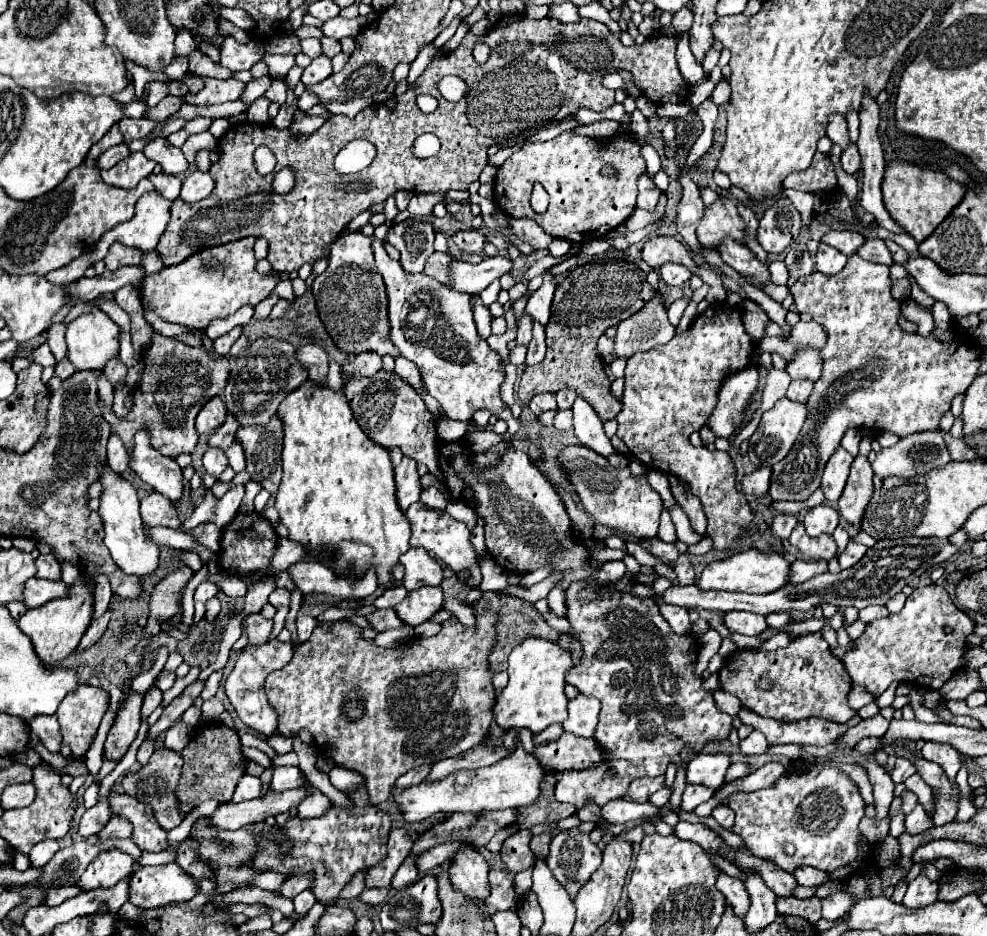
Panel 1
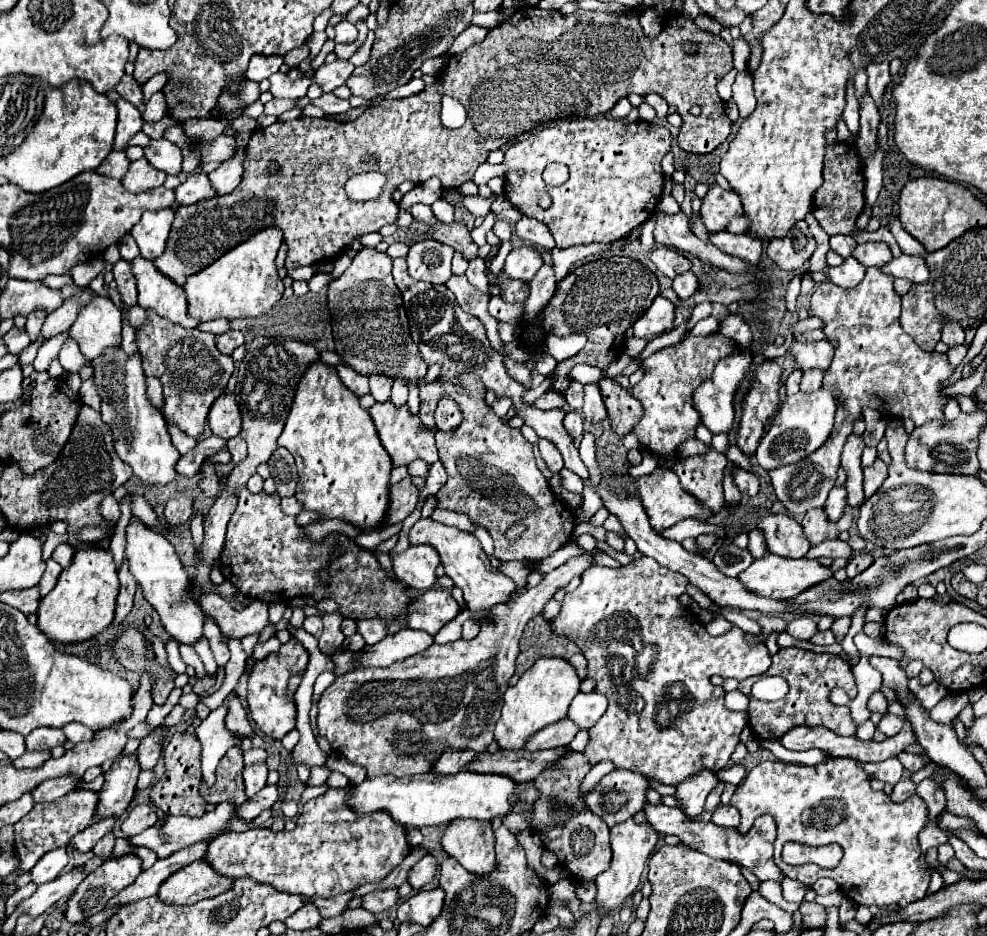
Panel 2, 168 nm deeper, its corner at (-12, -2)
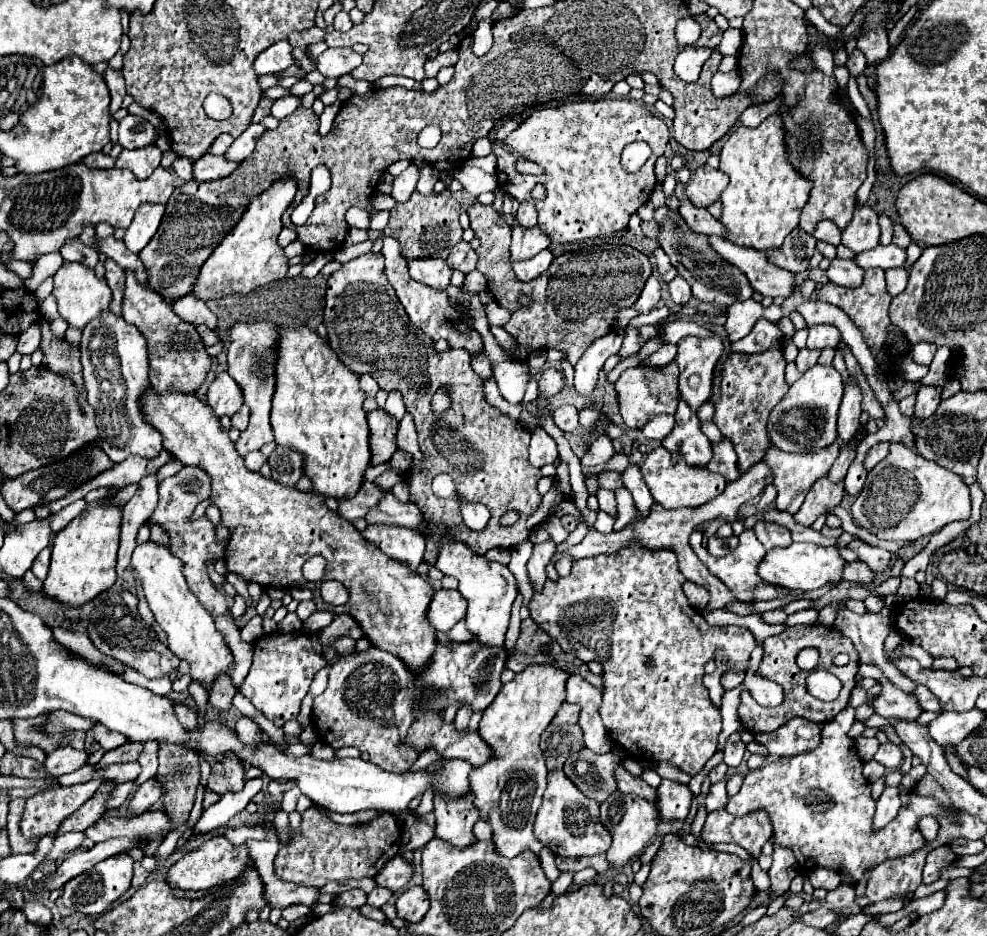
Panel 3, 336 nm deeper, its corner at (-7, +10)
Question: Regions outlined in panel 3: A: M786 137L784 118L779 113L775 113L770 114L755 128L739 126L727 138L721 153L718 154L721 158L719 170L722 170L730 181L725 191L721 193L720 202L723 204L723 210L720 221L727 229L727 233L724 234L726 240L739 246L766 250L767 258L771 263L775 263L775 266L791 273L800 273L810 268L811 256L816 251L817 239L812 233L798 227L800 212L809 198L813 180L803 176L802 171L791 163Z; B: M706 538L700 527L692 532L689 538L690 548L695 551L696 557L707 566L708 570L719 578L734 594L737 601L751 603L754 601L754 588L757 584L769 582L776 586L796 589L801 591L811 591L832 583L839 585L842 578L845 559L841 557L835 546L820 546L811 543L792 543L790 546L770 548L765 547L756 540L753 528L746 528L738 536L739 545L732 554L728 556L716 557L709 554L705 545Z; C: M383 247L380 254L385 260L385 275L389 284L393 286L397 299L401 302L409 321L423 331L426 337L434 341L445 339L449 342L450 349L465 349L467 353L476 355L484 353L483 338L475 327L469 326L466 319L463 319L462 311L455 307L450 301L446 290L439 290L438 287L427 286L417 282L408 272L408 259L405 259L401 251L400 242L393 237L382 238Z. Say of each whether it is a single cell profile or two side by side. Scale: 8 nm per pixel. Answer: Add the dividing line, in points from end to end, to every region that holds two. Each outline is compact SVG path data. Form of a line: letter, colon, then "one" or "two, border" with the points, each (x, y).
A: two, border (797, 227), (784, 238), (779, 246), (770, 247), (766, 251)
B: two, border (766, 550), (758, 562), (756, 570), (756, 573), (764, 582)
C: one

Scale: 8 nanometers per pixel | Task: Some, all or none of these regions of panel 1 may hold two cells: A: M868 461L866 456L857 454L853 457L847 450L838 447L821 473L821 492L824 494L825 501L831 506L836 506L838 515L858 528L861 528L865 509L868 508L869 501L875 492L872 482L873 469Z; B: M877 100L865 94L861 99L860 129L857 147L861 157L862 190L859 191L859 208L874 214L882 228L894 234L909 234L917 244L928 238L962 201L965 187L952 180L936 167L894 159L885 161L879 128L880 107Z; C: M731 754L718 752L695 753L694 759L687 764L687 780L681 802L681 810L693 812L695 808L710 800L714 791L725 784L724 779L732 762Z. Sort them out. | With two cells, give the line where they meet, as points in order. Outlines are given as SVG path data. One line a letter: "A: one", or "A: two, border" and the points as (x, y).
A: two, border (854, 457), (845, 481), (836, 505)
B: two, border (887, 162), (880, 184), (882, 200), (889, 215), (905, 231)
C: two, border (687, 783), (707, 785), (714, 790)

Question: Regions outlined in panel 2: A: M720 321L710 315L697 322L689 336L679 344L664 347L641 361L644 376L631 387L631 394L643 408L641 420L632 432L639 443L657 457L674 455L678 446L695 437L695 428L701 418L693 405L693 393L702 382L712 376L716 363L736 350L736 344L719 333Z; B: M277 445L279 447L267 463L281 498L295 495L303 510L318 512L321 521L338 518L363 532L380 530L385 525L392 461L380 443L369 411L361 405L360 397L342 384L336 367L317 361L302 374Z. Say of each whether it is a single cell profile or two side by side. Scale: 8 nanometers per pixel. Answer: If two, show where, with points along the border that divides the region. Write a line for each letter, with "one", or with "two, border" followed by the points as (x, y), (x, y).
A: two, border (718, 331), (704, 336), (689, 336)
B: two, border (279, 447), (283, 447), (294, 459), (298, 476), (295, 494)

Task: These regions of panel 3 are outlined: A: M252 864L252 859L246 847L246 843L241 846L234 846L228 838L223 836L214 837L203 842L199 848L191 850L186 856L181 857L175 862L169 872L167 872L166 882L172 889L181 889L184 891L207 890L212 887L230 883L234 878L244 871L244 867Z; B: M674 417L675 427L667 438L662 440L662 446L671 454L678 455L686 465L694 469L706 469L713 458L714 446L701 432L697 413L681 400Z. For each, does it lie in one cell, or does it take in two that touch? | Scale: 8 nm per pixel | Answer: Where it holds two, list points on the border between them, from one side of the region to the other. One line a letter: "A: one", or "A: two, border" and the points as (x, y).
A: one
B: one

